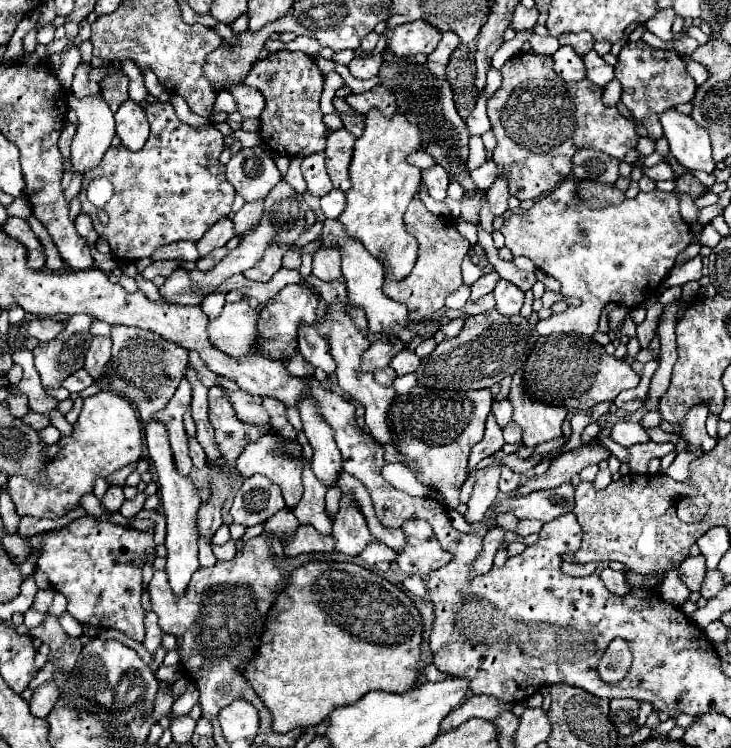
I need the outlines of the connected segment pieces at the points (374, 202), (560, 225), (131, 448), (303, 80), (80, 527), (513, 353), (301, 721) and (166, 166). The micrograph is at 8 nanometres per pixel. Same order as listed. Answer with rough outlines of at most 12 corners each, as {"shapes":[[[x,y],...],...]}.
{"shapes":[[[397,112],[365,118],[337,218],[395,280],[417,240],[403,214],[421,132]],[[567,178],[501,234],[579,306],[540,335],[593,336],[641,306],[695,238],[675,192],[601,210]],[[83,400],[45,480],[9,478],[19,516],[61,518],[141,458],[131,402]],[[281,50],[245,78],[265,96],[263,144],[281,154],[325,150],[323,74]],[[83,516],[37,534],[79,624],[143,642],[151,530]],[[469,316],[417,368],[437,390],[491,388],[523,368],[533,328]],[[307,562],[239,668],[273,732],[417,680],[421,616]],[[149,104],[109,148],[81,214],[121,262],[197,242],[231,212],[213,124]]]}

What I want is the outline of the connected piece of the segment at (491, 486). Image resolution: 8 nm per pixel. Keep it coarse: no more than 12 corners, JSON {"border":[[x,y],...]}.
{"border":[[499,466],[475,472],[465,522],[483,520],[495,502]]}

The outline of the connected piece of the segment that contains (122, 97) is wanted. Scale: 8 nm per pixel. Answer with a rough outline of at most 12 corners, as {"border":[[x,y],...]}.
{"border":[[123,70],[101,80],[103,98],[112,112],[129,98]]}

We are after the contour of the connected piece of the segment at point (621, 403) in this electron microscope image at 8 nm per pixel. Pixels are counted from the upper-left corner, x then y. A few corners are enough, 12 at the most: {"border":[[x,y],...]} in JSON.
{"border":[[657,360],[643,366],[641,382],[613,400],[617,408],[635,412],[647,398]]}

